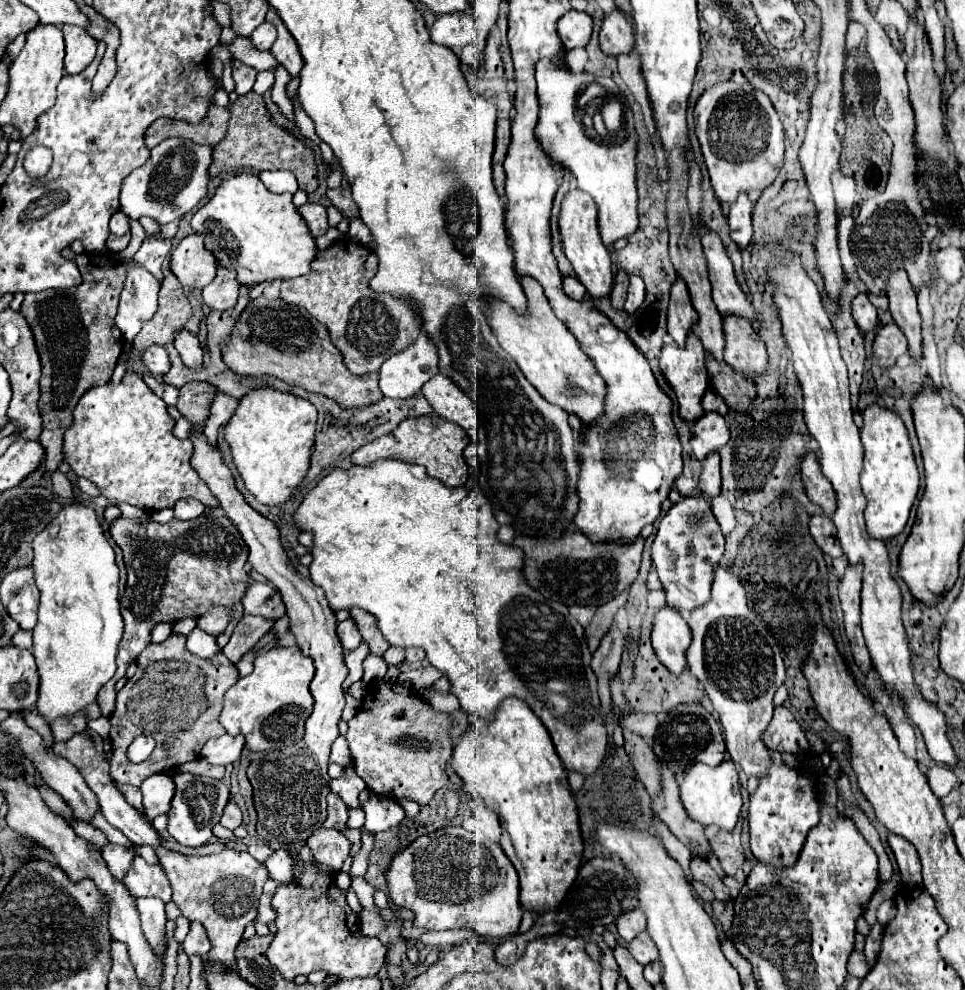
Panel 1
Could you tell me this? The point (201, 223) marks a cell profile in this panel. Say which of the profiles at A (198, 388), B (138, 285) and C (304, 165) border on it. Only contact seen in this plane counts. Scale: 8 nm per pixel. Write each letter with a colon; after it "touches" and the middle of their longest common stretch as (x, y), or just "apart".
A: apart
B: apart
C: touches (249, 172)

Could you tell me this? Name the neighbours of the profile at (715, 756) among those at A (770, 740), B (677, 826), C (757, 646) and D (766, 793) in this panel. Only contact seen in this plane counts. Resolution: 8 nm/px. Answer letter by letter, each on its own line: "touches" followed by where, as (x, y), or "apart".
A: apart
B: touches (668, 768)
C: touches (722, 731)
D: apart

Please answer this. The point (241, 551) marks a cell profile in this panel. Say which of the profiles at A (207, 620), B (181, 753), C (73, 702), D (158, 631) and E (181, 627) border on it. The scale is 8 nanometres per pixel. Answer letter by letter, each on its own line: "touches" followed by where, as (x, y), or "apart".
A: touches (212, 606)
B: touches (142, 651)
C: touches (115, 656)
D: touches (155, 625)
E: touches (185, 617)

